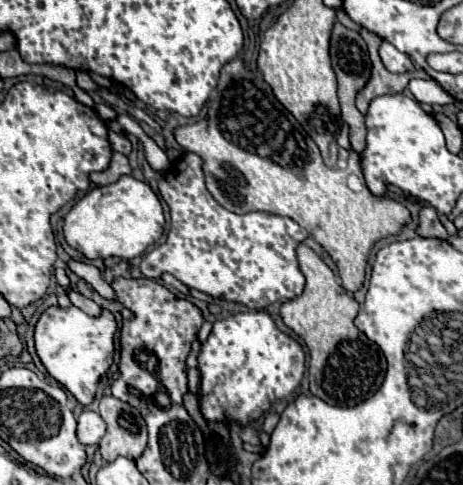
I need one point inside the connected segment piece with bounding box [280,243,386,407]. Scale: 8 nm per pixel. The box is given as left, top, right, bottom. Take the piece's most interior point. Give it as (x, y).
(344, 366)

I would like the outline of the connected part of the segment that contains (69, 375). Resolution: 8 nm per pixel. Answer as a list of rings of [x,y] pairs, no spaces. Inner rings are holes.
[[[48,307],[34,329],[36,353],[46,367],[46,371],[66,387],[82,405],[90,405],[98,391],[100,379],[108,373],[114,363],[114,333],[118,331],[118,323],[108,309],[102,309],[100,317],[88,317],[78,307]]]

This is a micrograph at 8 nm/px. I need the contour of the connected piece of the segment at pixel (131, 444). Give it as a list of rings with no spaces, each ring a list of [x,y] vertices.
[[[104,395],[100,401],[100,417],[108,429],[100,441],[100,455],[106,463],[116,457],[138,459],[146,449],[146,423],[132,405]]]

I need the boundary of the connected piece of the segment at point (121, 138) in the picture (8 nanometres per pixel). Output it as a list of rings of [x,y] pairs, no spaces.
[[[108,127],[108,141],[110,141],[112,149],[114,149],[114,151],[118,151],[118,153],[122,153],[122,155],[128,155],[128,153],[132,151],[132,145],[130,145],[128,137],[126,137],[126,135],[122,135],[122,133],[112,131],[110,127]]]

